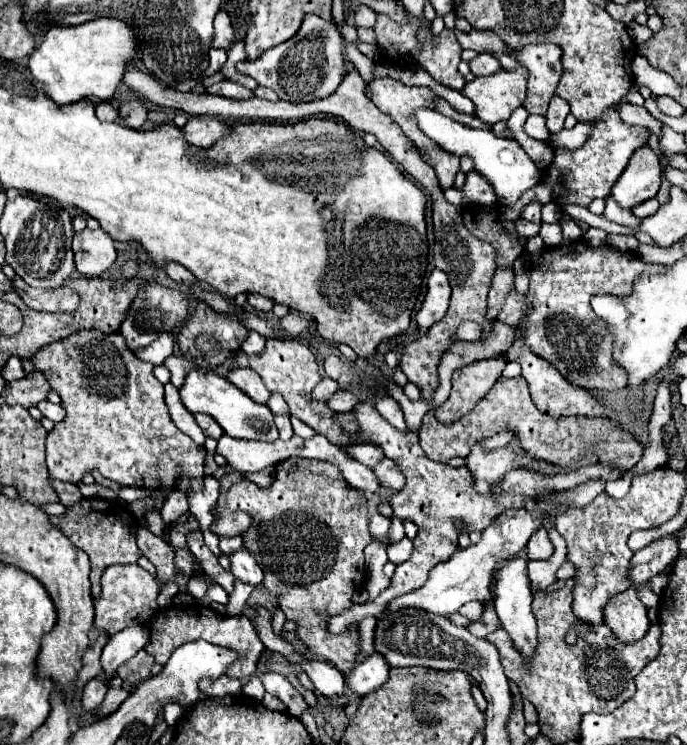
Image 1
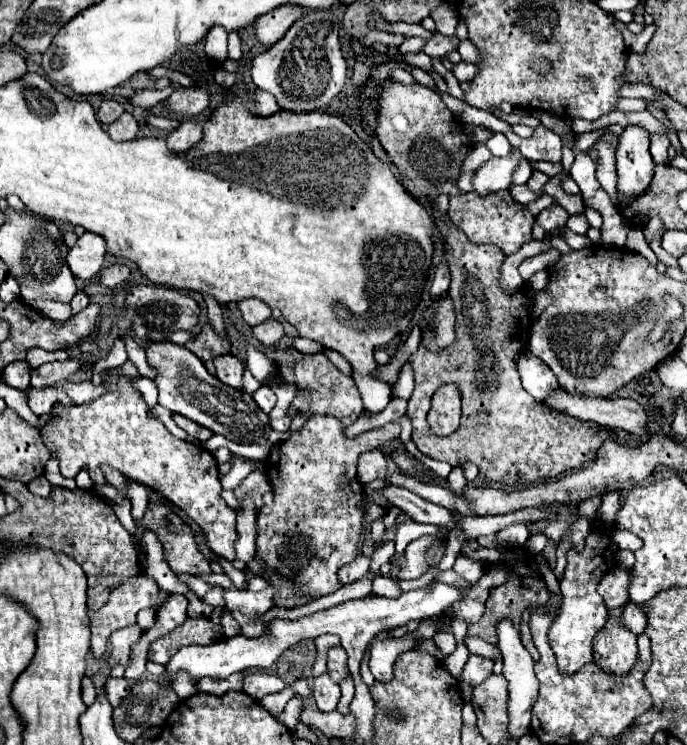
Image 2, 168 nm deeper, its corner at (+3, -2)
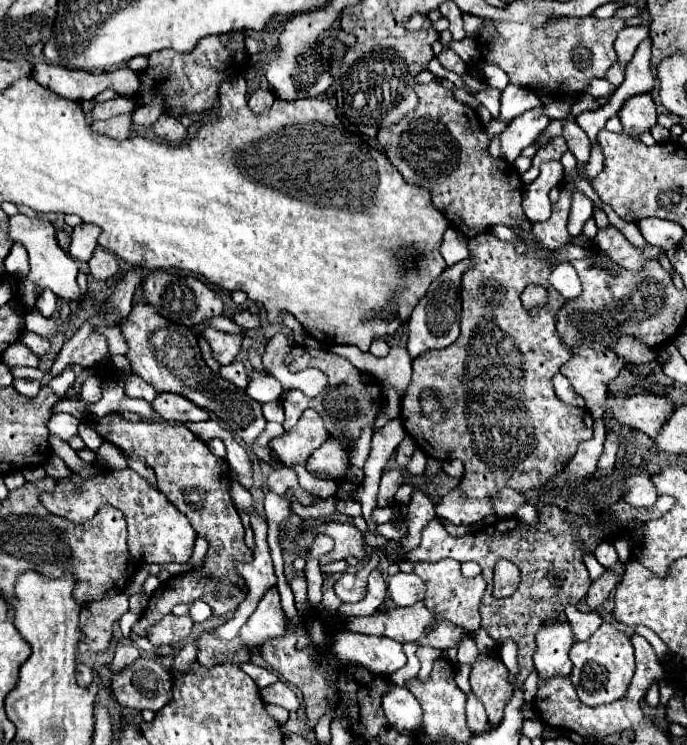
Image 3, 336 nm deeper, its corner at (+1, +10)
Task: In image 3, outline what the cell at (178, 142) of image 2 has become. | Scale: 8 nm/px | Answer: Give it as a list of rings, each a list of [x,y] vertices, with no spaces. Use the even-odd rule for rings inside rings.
[[[168,114],[160,116],[160,120],[156,120],[156,124],[152,124],[152,130],[158,138],[164,138],[168,142],[182,142],[186,138],[186,128],[182,126],[182,122]]]

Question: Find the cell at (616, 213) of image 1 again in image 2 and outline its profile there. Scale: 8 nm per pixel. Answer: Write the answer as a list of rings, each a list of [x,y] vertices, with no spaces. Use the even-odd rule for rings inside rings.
[[[598,142],[594,146],[598,150],[598,170],[596,170],[596,178],[600,182],[600,186],[608,192],[614,208],[618,208],[618,194],[616,194],[616,166],[614,166],[614,150],[608,144]]]

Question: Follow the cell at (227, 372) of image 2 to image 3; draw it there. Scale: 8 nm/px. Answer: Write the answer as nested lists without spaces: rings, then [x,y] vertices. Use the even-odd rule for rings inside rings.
[[[210,326],[204,328],[204,332],[200,332],[200,338],[204,338],[210,344],[214,358],[220,364],[234,362],[236,354],[240,352],[240,346],[242,346],[242,334],[228,334],[228,332],[214,330]]]

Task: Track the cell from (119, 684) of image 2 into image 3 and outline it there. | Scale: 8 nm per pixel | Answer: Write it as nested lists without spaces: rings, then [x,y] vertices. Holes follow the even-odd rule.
[[[118,646],[116,648],[116,656],[114,656],[114,662],[112,662],[112,672],[120,672],[124,670],[130,662],[134,662],[138,658],[138,648],[134,646]]]

